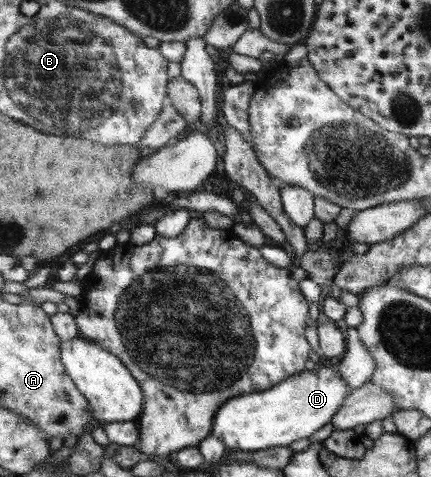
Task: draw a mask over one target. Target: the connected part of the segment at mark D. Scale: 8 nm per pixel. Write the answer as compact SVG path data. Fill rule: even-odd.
M336 366L300 372L262 392L234 396L214 414L210 435L218 437L227 450L257 451L289 446L300 438L309 438L332 420L342 407L348 383L335 372Z

